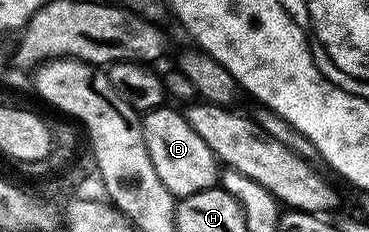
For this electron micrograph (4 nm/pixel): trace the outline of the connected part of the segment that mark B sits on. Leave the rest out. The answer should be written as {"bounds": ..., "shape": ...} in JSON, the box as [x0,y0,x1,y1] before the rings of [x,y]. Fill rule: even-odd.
{"bounds":[142,106,218,197],"shape":[[[161,106],[143,113],[142,116],[142,134],[146,138],[146,150],[150,150],[150,162],[154,162],[154,170],[158,178],[162,178],[162,186],[170,190],[174,197],[189,196],[198,194],[198,190],[215,188],[218,184],[218,161],[216,155],[202,142],[202,137],[190,127],[190,122],[186,122],[183,111]]]}

